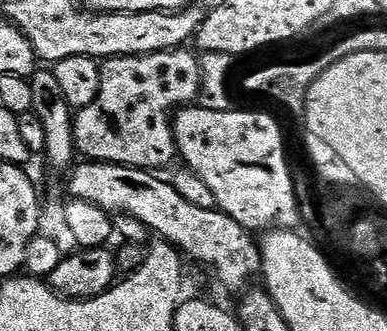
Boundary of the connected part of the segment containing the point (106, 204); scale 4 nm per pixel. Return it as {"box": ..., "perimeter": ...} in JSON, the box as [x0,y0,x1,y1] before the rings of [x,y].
{"box":[67,160,263,296],"perimeter":[[[87,160],[82,164],[84,166],[76,165],[70,171],[72,174],[67,182],[67,190],[71,198],[97,204],[112,216],[128,214],[141,220],[141,224],[145,224],[152,235],[170,242],[188,259],[191,257],[193,261],[200,262],[234,296],[242,295],[254,283],[251,281],[260,277],[263,251],[256,235],[237,224],[237,220],[222,210],[196,208],[175,191],[170,181],[163,179],[162,182],[158,173],[149,170],[119,166],[115,162]]]}

